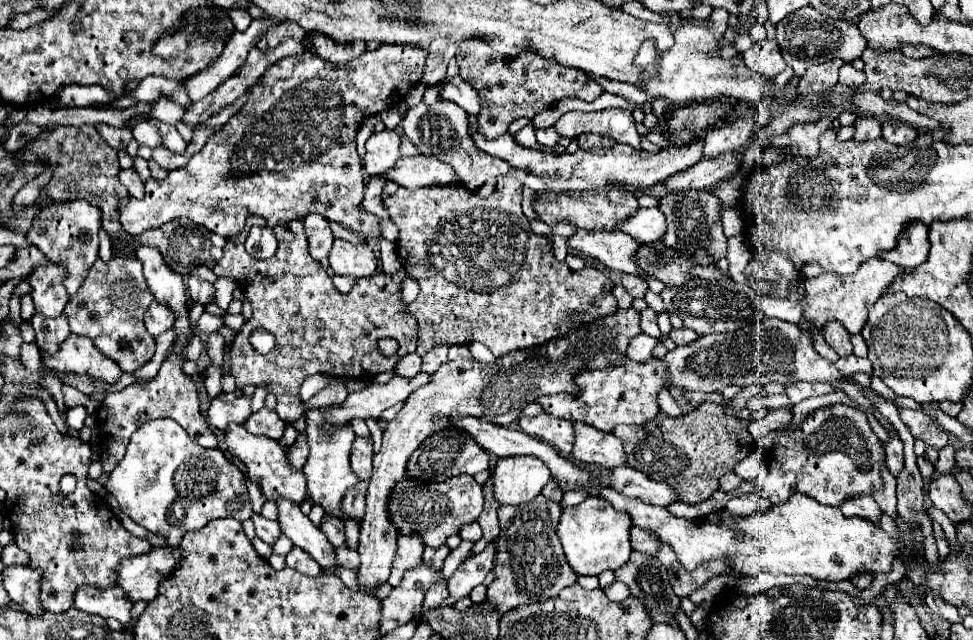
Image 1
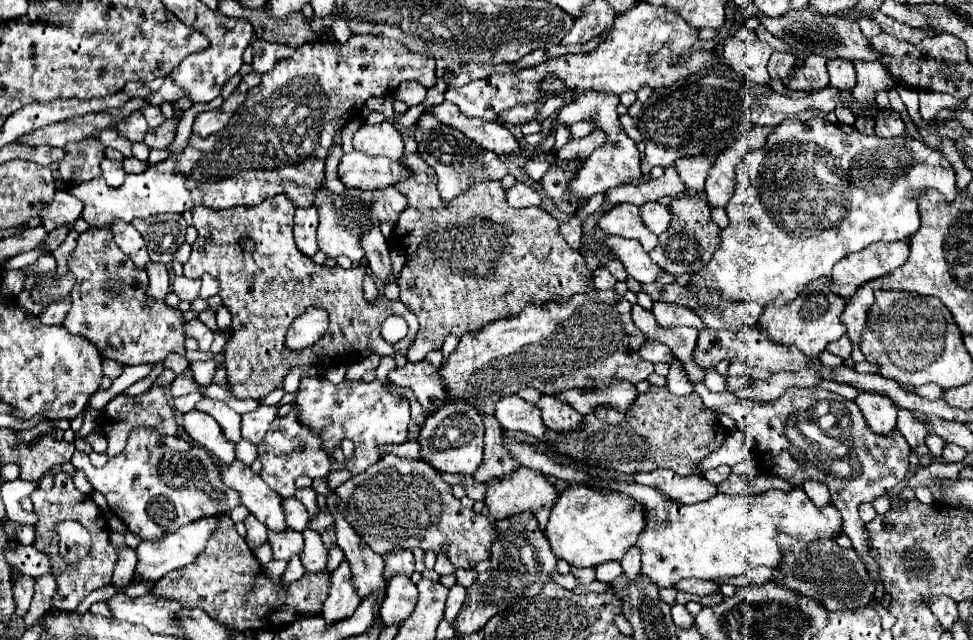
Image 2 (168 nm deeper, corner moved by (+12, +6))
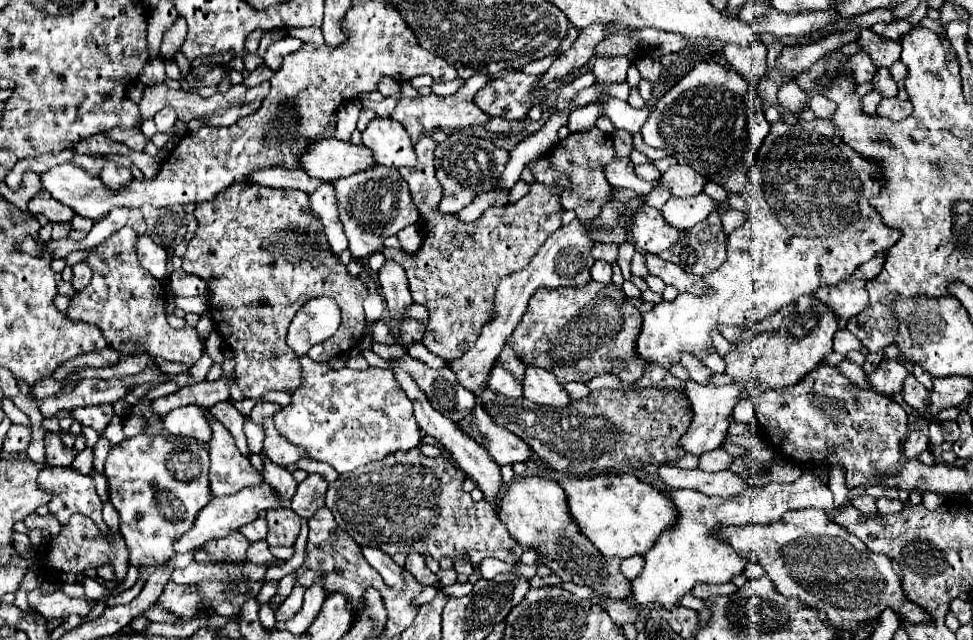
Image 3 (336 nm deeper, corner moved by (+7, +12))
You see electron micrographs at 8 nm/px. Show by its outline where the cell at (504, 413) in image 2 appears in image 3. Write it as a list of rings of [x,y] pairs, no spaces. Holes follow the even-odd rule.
[[[499,358],[495,360],[493,364],[493,370],[489,374],[489,380],[487,380],[489,388],[493,388],[497,394],[501,396],[507,396],[507,398],[521,398],[523,396],[523,390],[521,390],[521,384],[515,380],[515,376],[501,366]]]

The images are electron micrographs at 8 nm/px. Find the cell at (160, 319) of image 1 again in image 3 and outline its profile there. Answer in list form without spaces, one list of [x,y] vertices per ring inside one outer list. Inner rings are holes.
[[[147,234],[139,236],[135,242],[139,264],[149,270],[157,280],[167,278],[167,250],[159,244],[155,244]]]

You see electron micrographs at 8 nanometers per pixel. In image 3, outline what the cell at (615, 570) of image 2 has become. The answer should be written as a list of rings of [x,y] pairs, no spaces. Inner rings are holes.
[[[631,556],[631,558],[625,558],[625,560],[623,560],[621,572],[623,572],[629,580],[633,580],[633,578],[643,570],[643,566],[645,566],[645,558],[643,558],[643,556]]]

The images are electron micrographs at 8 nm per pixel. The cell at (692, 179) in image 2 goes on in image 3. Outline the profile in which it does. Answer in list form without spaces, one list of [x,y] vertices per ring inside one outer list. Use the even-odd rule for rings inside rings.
[[[677,164],[661,174],[659,184],[665,190],[669,190],[669,194],[675,198],[691,198],[703,190],[705,178],[695,174],[695,170],[691,170],[691,166]]]

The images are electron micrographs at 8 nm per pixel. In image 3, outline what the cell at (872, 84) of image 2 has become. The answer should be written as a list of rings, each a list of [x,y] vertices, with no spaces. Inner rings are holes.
[[[879,68],[879,74],[873,78],[873,84],[875,84],[875,88],[877,88],[885,98],[897,96],[897,84],[895,84],[895,80],[891,78],[889,70]]]

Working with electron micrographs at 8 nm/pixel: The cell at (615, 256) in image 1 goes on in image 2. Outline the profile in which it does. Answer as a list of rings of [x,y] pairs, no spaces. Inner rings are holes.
[[[606,236],[602,238],[602,246],[608,248],[614,258],[622,260],[628,276],[632,276],[640,284],[652,284],[662,272],[662,268],[652,262],[652,258],[638,240],[628,240],[622,236]]]

